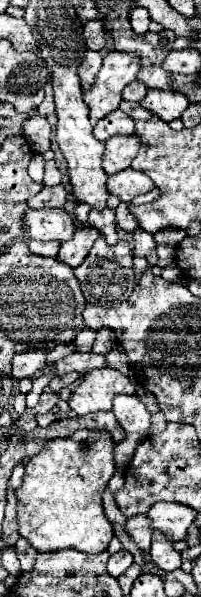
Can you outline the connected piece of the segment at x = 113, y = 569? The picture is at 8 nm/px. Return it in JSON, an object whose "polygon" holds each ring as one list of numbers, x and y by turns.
{"polygon":[[119,550,117,554,113,554,107,562,107,572,115,578,119,578,129,566,133,564,133,554,127,552,127,550]]}

